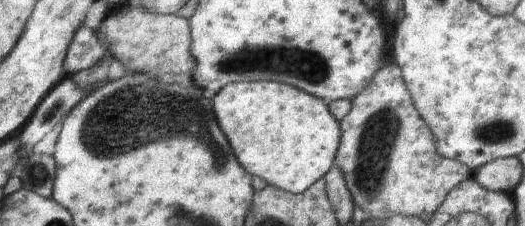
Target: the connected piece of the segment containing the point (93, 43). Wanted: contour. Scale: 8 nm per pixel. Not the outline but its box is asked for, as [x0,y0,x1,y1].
[64,26,106,75]

